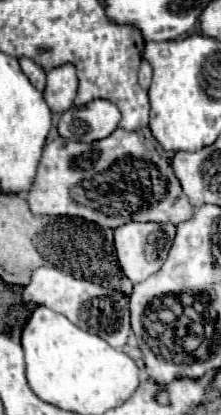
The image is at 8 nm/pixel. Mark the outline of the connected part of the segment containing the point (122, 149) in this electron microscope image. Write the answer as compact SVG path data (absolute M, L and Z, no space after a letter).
M120 127L98 143L78 143L62 137L48 143L26 199L36 215L82 217L110 229L130 221L178 225L194 215L194 207L184 195L170 163L160 153L156 157L150 153L140 131L124 131Z

